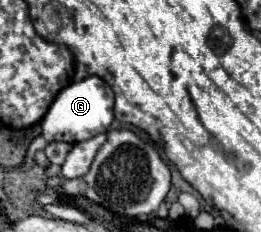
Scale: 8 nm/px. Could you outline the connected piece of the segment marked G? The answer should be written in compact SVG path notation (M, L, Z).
M88 76L80 82L72 82L56 94L46 116L42 118L42 122L40 122L42 138L46 142L62 140L68 144L90 140L92 136L106 132L110 128L110 124L114 120L112 108L114 108L114 94L112 94L112 88L102 78Z

